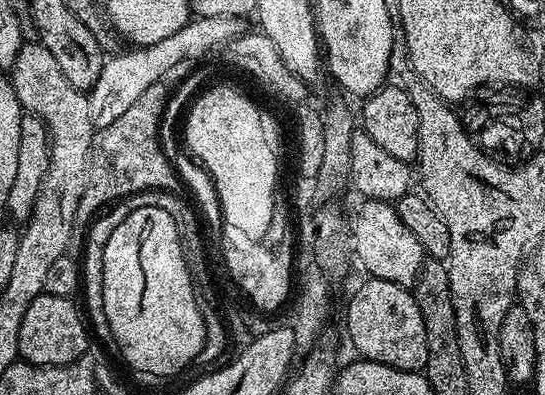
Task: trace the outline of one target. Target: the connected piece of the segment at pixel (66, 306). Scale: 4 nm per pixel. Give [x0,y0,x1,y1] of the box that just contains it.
[17,293,91,367]

